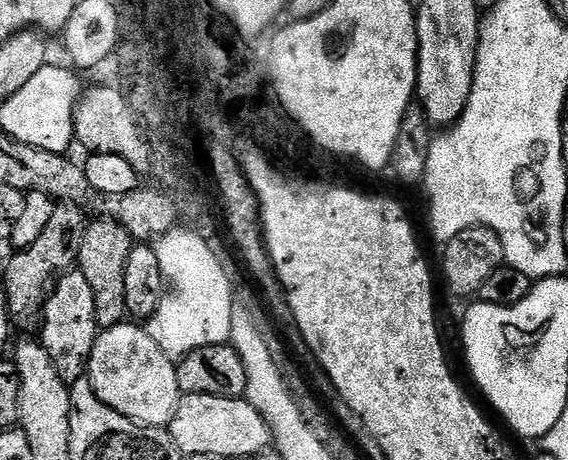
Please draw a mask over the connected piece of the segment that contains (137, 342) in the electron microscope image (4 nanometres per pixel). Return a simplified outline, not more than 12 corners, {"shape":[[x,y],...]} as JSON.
{"shape":[[107,326],[88,377],[100,401],[169,427],[175,359],[145,328]]}

